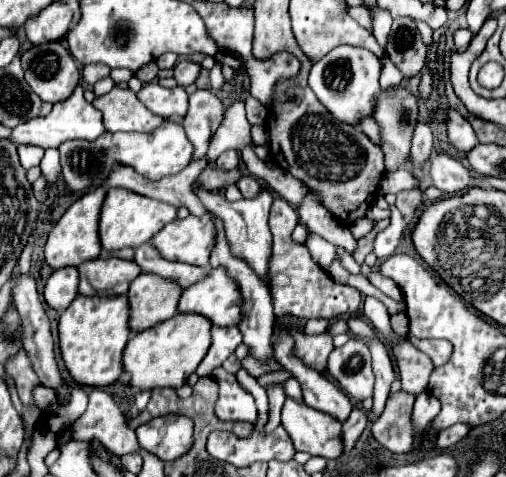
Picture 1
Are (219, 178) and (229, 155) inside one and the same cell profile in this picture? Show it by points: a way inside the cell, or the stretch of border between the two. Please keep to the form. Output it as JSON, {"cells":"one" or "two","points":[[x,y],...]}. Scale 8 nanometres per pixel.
{"cells":"two","points":[[214,165],[215,167],[218,167],[220,170],[225,171],[241,168]]}

